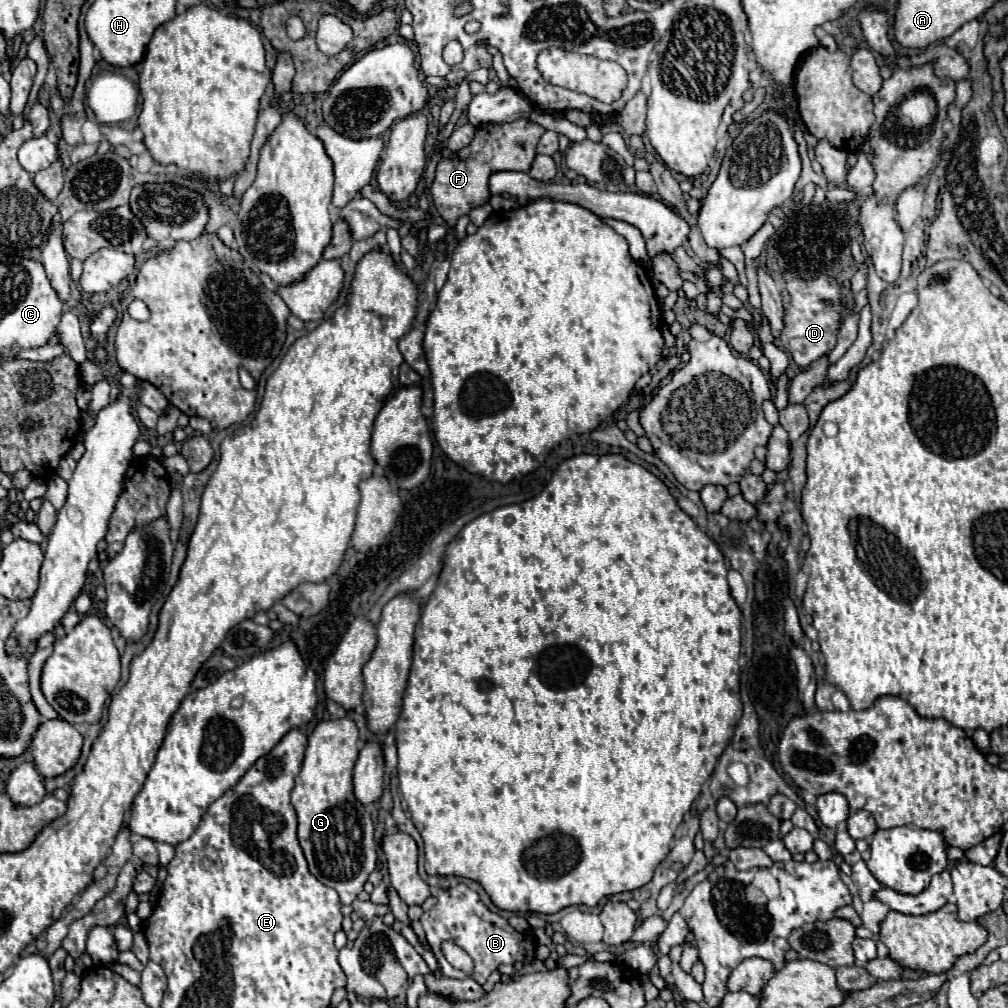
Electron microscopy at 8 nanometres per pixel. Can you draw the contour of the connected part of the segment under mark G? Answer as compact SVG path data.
M350 718L320 722L308 736L306 758L292 790L292 806L298 816L298 842L310 866L310 874L316 876L324 886L334 888L340 894L342 904L352 904L364 890L370 872L376 868L376 844L374 824L366 806L358 804L352 792L352 768L358 758L358 728Z

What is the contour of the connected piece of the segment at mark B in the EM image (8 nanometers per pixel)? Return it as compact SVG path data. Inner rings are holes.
M456 884L450 888L440 888L436 892L436 904L432 906L432 910L424 912L420 918L420 924L424 926L426 932L426 940L432 946L432 952L442 968L442 974L448 978L464 978L466 974L456 970L454 966L448 964L448 960L444 960L442 948L440 944L450 940L456 946L460 946L462 950L466 950L470 954L470 958L474 960L474 972L472 978L478 984L484 984L488 980L488 976L500 966L500 964L514 964L514 962L532 962L536 956L536 944L532 940L530 934L522 934L516 932L500 914L490 912L480 896L470 890L466 884Z

